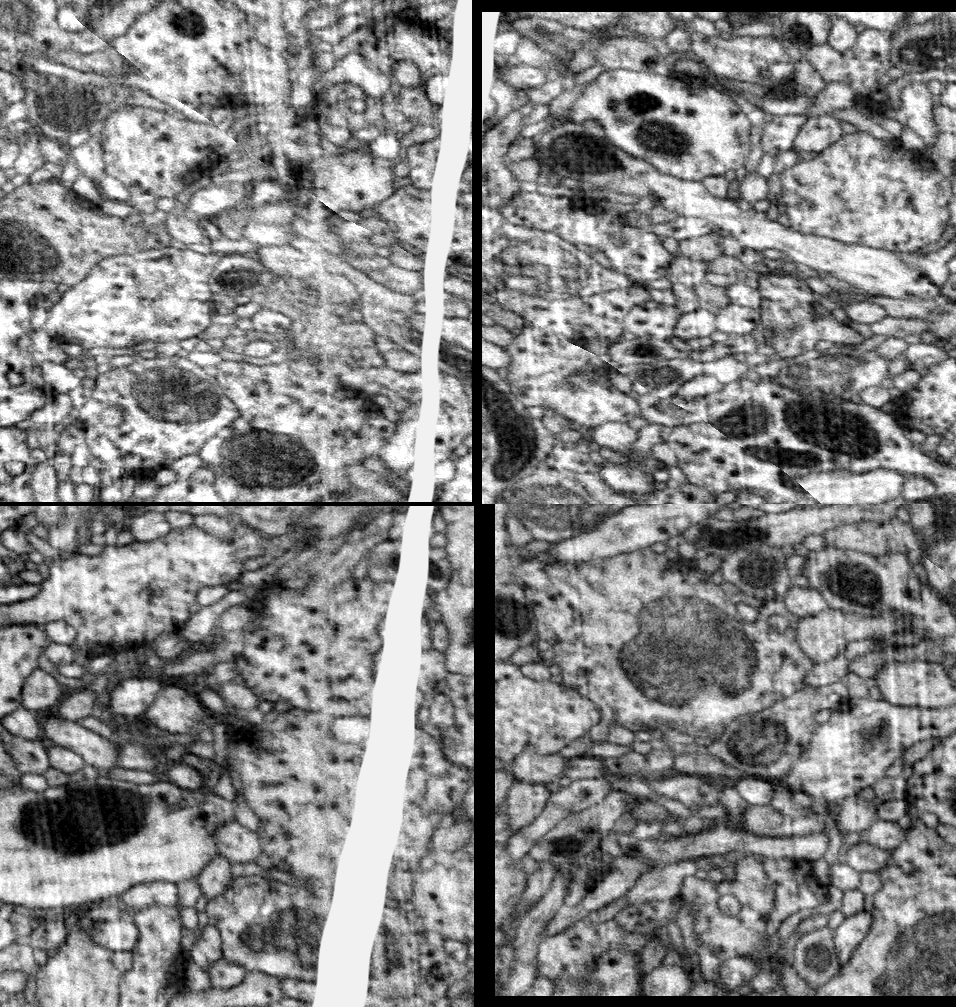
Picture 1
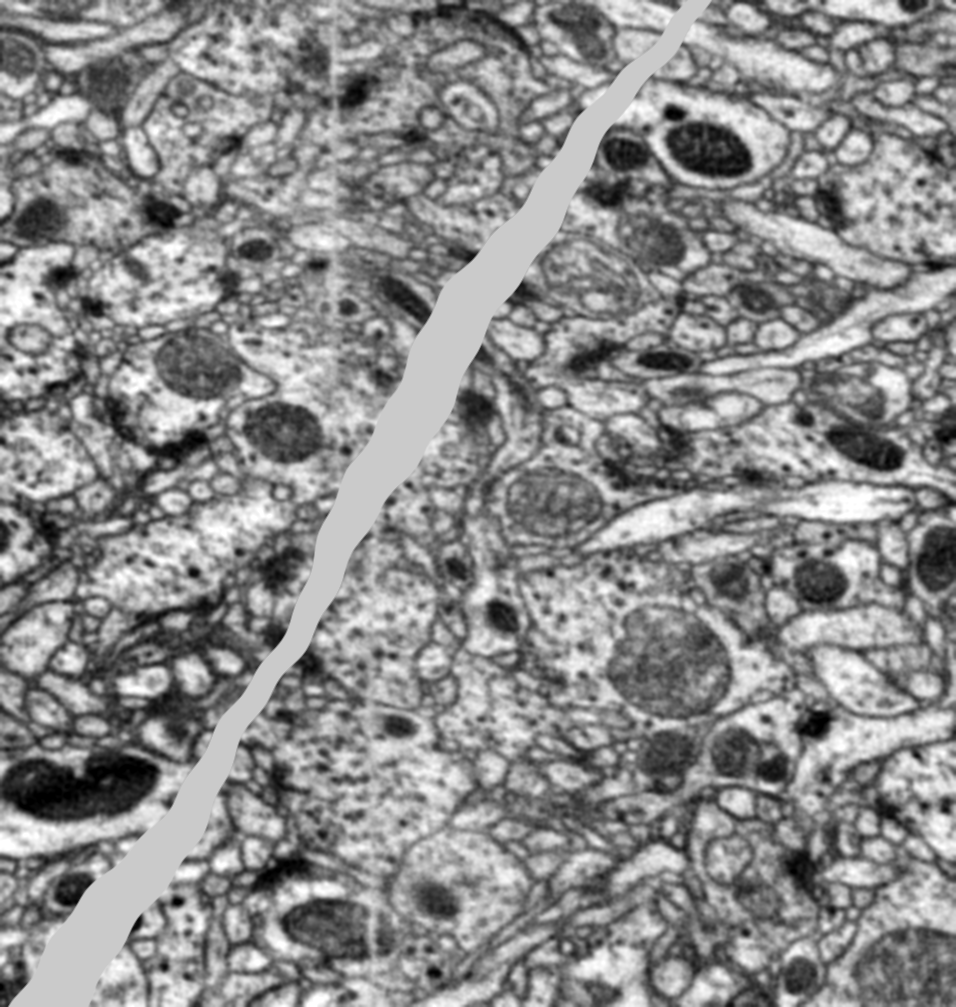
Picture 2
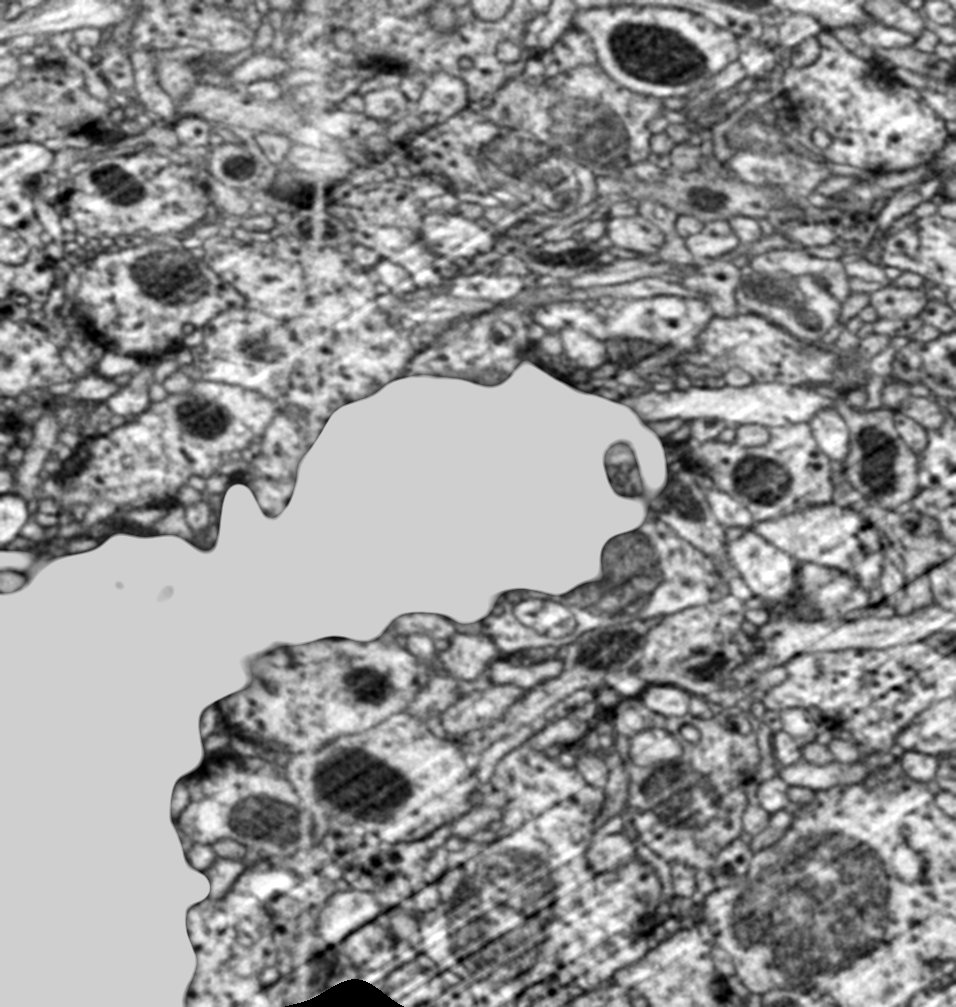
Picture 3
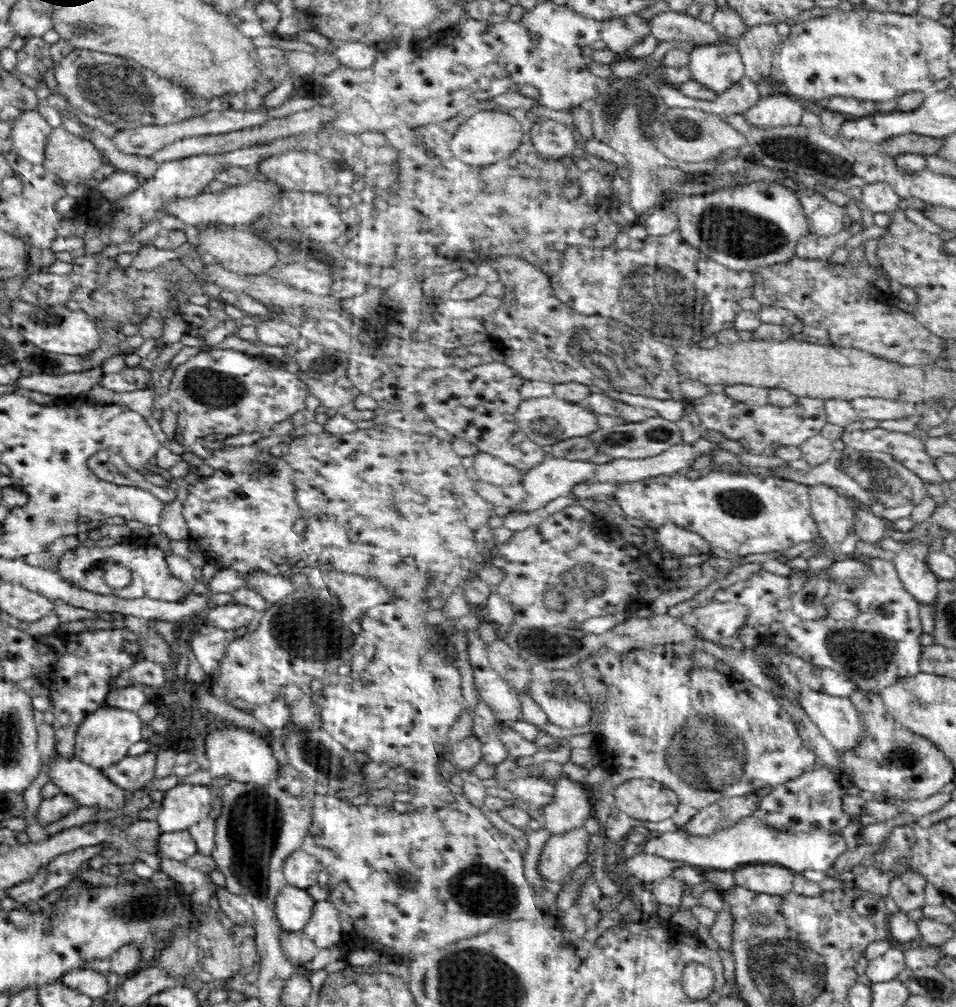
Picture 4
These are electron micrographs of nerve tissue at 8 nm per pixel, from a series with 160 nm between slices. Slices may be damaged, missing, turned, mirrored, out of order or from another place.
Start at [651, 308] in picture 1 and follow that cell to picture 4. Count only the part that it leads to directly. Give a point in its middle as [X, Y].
[761, 429]

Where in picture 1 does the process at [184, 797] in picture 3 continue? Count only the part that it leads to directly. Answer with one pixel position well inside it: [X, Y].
[204, 952]

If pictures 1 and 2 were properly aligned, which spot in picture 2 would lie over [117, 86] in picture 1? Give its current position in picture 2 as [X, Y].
[155, 57]

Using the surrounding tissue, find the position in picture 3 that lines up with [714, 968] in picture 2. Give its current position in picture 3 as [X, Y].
[639, 864]

